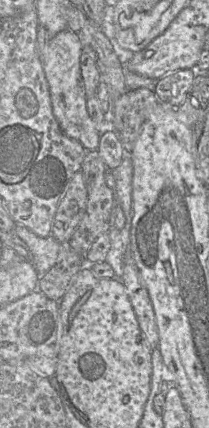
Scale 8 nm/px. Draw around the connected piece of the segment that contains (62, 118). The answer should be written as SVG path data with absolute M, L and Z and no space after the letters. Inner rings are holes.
M66 29L49 39L41 53L41 61L49 86L53 114L62 132L78 141L87 151L93 151L98 149L102 127L91 119L87 111L87 97L81 77L81 53L79 37Z

